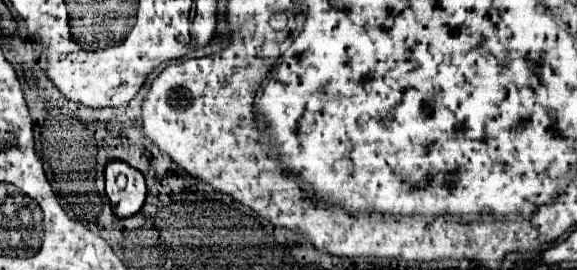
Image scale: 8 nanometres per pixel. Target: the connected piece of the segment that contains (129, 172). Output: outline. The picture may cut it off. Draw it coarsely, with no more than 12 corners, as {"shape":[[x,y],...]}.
{"shape":[[109,162],[105,182],[117,218],[143,208],[147,186],[139,170]]}

